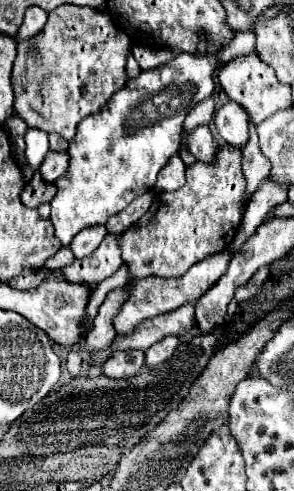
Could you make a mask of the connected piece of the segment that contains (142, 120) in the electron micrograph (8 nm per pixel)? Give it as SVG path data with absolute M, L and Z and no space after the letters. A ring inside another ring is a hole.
M237 32L235 38L231 40L231 44L223 52L217 52L215 58L207 56L207 54L193 56L193 54L183 52L173 58L173 74L171 74L169 66L159 66L155 70L141 72L141 76L135 80L129 80L121 92L115 92L111 96L111 100L107 102L107 106L101 112L97 112L97 116L87 116L81 120L73 146L69 144L69 150L67 150L69 152L67 174L55 182L57 194L51 200L51 222L55 226L55 236L63 242L63 246L69 246L73 236L77 232L81 232L83 228L91 228L91 226L99 226L99 224L105 226L113 214L121 212L125 206L129 206L129 202L133 202L137 196L141 196L143 192L147 192L149 188L155 186L155 178L157 178L159 170L169 162L169 158L175 152L179 152L181 126L183 126L183 120L189 114L191 106L195 106L197 102L201 102L213 94L213 88L215 88L213 74L217 70L217 64L229 62L231 58L237 58L239 54L247 54L253 50L255 50L255 34ZM155 92L157 92L157 108L143 108L143 106L147 106L145 102L155 98Z

